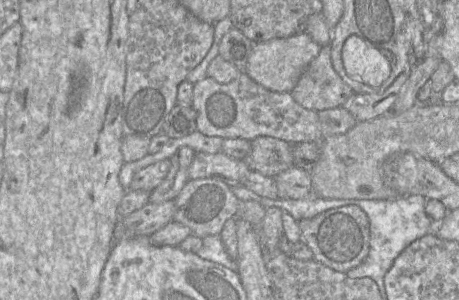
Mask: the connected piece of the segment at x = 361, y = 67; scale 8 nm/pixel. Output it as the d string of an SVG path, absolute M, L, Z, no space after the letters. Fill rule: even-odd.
M357 35L344 42L342 58L348 76L366 86L380 87L391 72L389 60Z

